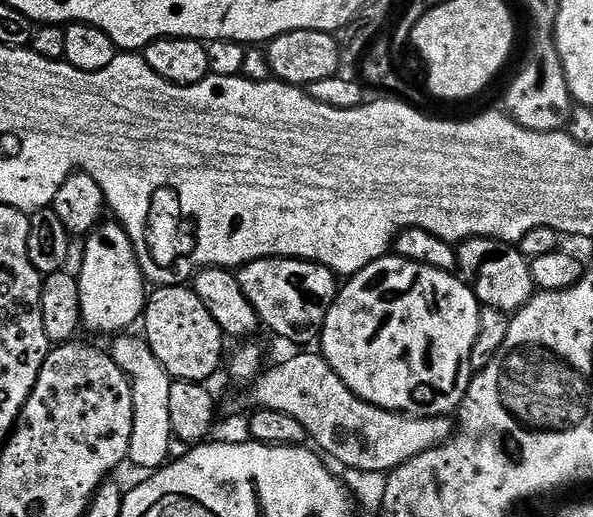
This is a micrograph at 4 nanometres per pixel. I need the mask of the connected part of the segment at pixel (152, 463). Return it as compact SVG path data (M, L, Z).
M123 333L109 347L109 354L131 380L133 393L133 437L129 445L130 466L140 467L143 473L154 473L172 458L173 436L169 425L169 389L173 382L171 374L159 364L142 338L130 339Z

